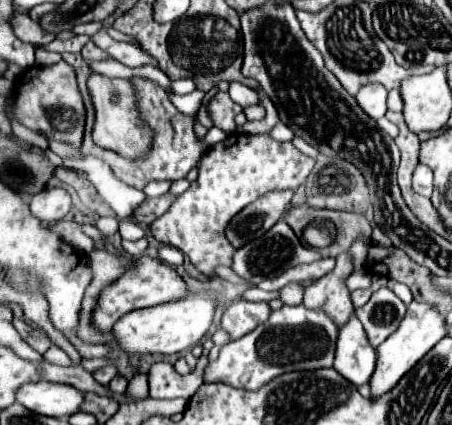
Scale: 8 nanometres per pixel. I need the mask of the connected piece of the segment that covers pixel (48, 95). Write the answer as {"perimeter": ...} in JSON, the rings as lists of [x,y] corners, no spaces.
{"perimeter":[[[57,62],[51,66],[27,68],[17,80],[17,120],[29,130],[41,132],[51,140],[61,140],[79,146],[83,140],[85,108],[81,94],[77,90],[75,72],[67,62]]]}

